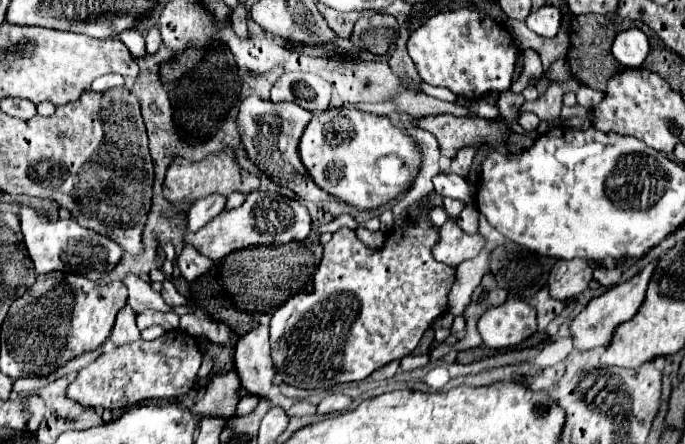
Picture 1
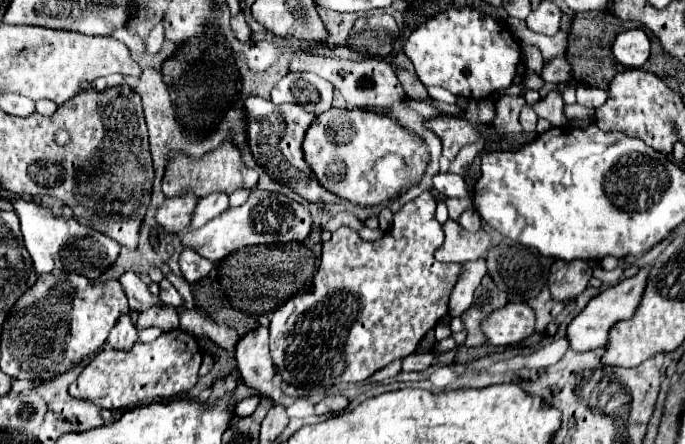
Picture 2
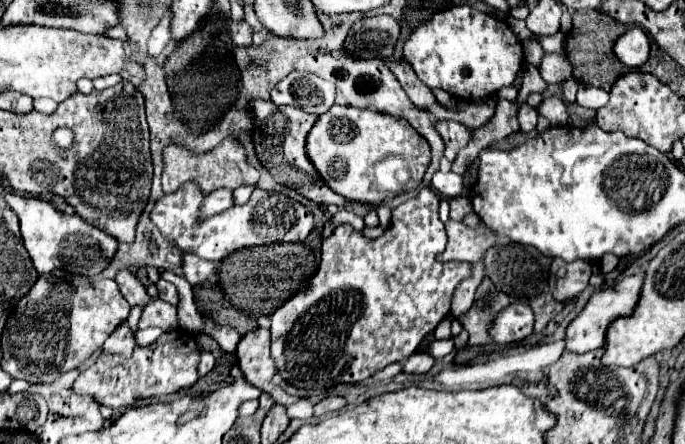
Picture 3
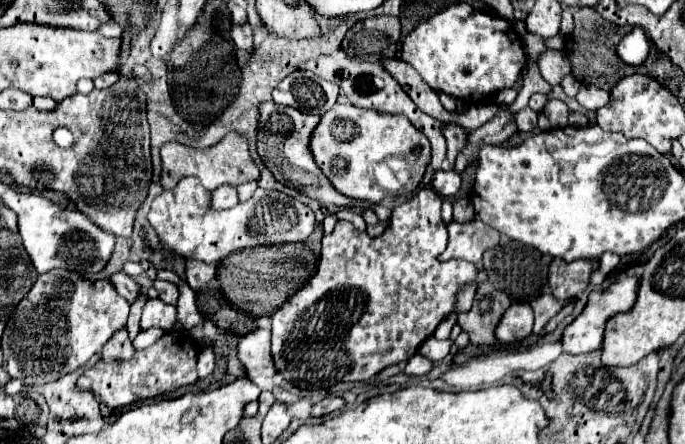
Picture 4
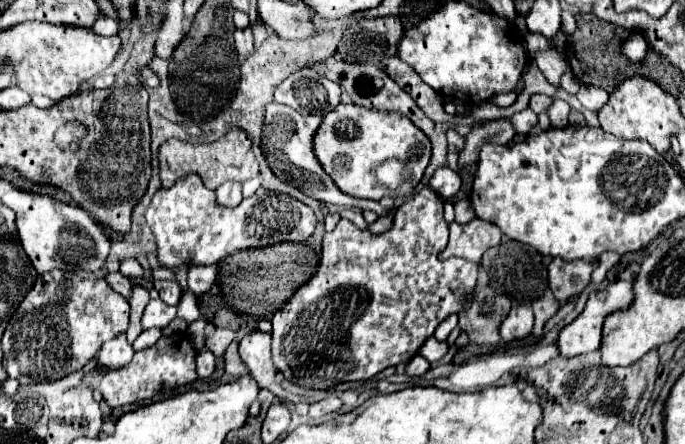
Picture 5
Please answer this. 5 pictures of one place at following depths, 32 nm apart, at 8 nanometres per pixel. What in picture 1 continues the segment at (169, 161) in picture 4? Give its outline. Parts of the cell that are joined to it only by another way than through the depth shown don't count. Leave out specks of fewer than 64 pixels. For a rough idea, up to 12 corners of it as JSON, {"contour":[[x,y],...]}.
{"contour":[[232,152],[202,162],[174,160],[166,172],[170,204],[212,194],[250,194],[260,180]]}

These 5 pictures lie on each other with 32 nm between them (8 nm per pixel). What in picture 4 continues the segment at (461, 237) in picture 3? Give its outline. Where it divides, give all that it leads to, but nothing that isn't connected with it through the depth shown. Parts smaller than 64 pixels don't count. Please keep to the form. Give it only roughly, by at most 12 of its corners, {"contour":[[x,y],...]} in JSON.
{"contour":[[448,222],[438,260],[478,264],[498,232],[476,222]]}

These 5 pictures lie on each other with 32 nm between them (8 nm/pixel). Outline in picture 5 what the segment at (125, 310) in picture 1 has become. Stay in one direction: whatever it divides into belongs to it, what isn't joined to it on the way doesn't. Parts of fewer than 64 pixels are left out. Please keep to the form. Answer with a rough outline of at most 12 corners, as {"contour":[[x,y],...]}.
{"contour":[[126,334],[108,340],[98,354],[102,368],[130,362],[134,356]]}

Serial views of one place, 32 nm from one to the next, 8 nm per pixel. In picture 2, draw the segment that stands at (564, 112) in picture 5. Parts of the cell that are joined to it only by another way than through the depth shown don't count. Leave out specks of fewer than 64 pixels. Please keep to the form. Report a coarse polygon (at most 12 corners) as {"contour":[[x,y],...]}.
{"contour":[[550,90],[548,96],[532,104],[540,118],[554,126],[568,122],[562,108],[562,90]]}

